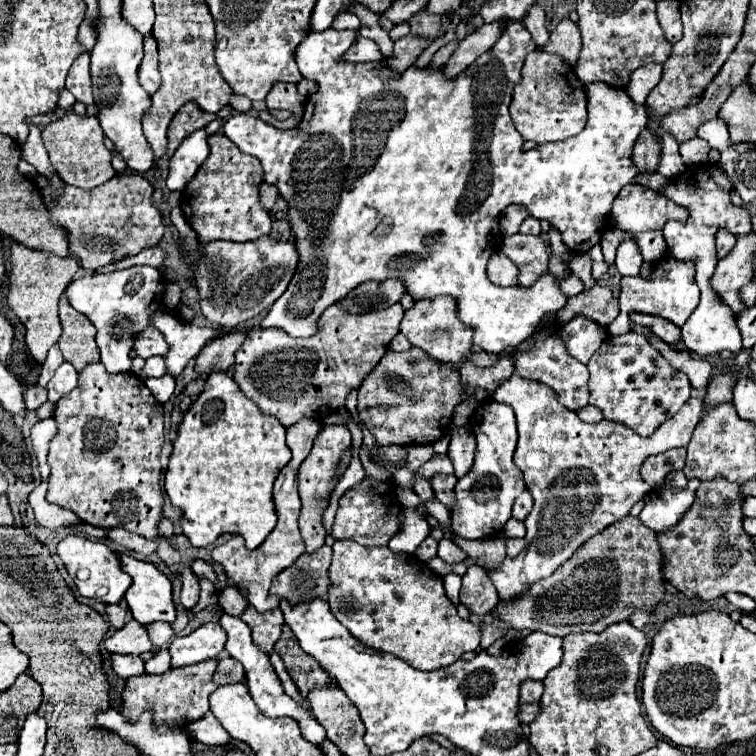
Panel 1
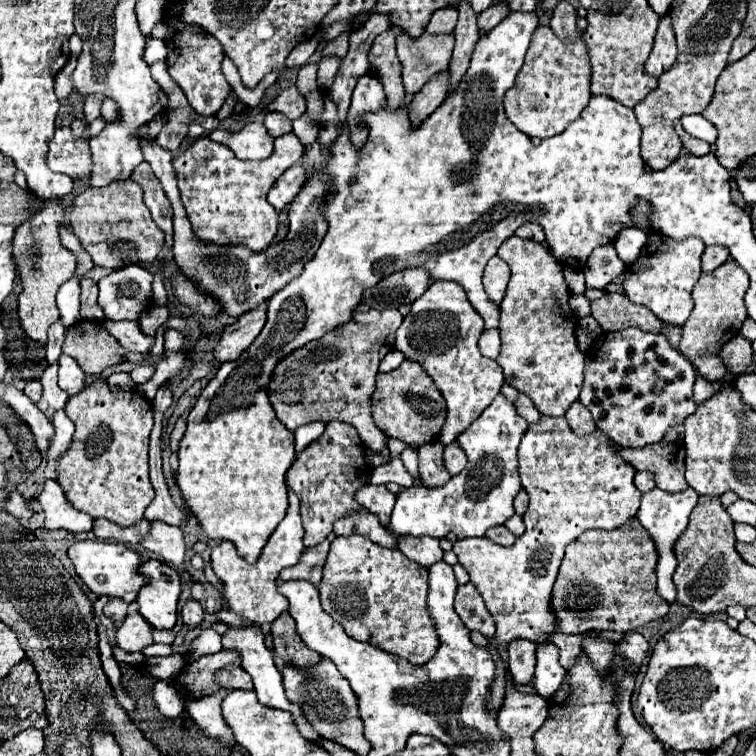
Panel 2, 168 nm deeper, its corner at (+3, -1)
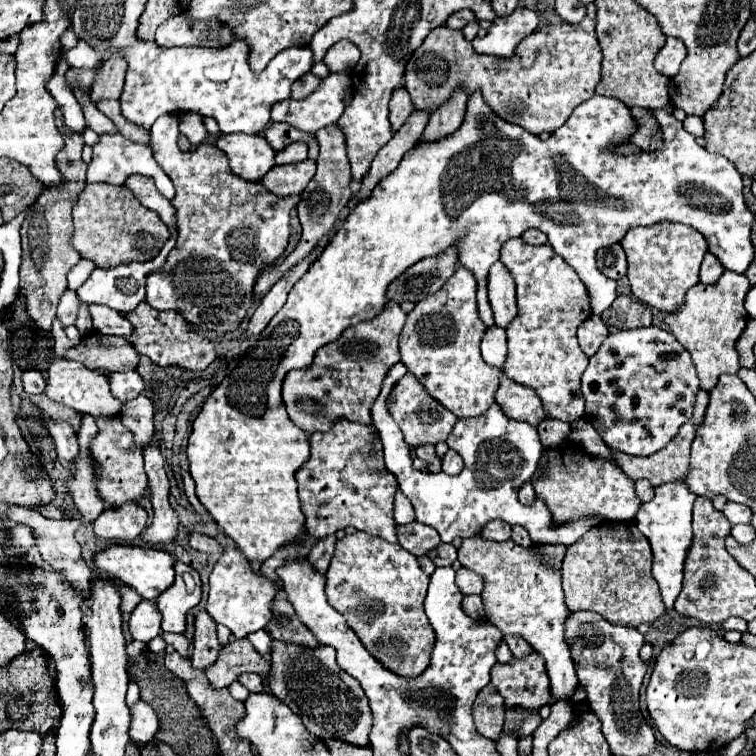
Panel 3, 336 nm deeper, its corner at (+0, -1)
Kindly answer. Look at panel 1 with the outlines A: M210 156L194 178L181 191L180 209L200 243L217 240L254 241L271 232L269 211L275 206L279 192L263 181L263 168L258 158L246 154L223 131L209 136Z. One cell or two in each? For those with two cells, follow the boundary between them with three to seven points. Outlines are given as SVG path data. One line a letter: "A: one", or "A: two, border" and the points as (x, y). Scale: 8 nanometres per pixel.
A: two, border (263, 181), (258, 185), (258, 198), (259, 202), (268, 211)

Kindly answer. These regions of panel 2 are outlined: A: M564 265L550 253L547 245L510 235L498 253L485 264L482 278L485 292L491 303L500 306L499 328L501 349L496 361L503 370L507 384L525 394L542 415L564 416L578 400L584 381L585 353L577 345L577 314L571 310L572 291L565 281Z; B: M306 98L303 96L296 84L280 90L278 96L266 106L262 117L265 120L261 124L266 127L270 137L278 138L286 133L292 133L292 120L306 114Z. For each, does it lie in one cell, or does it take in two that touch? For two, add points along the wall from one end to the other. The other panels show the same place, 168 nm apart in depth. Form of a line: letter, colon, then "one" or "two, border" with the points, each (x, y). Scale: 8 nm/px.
A: two, border (496, 255), (509, 267), (510, 274), (500, 305)
B: two, border (265, 110), (281, 112), (291, 120)

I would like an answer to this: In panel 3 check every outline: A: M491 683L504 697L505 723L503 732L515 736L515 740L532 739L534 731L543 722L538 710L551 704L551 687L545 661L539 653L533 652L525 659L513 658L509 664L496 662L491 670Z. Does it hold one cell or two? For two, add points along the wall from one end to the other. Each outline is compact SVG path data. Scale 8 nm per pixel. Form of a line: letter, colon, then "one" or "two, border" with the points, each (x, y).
A: two, border (505, 708), (511, 705), (521, 705), (528, 709), (537, 710)

